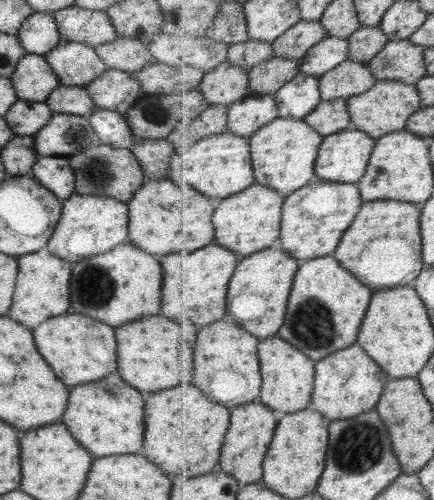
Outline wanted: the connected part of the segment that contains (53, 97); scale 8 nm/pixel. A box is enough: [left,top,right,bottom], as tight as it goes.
[45,84,96,118]

